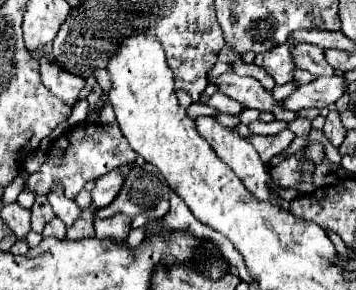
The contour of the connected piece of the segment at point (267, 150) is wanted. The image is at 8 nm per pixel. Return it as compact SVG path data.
M289 129L277 133L277 135L249 135L247 141L255 147L255 151L259 153L263 163L269 163L269 159L277 153L281 153L283 149L287 149L287 145L293 141L293 133Z

